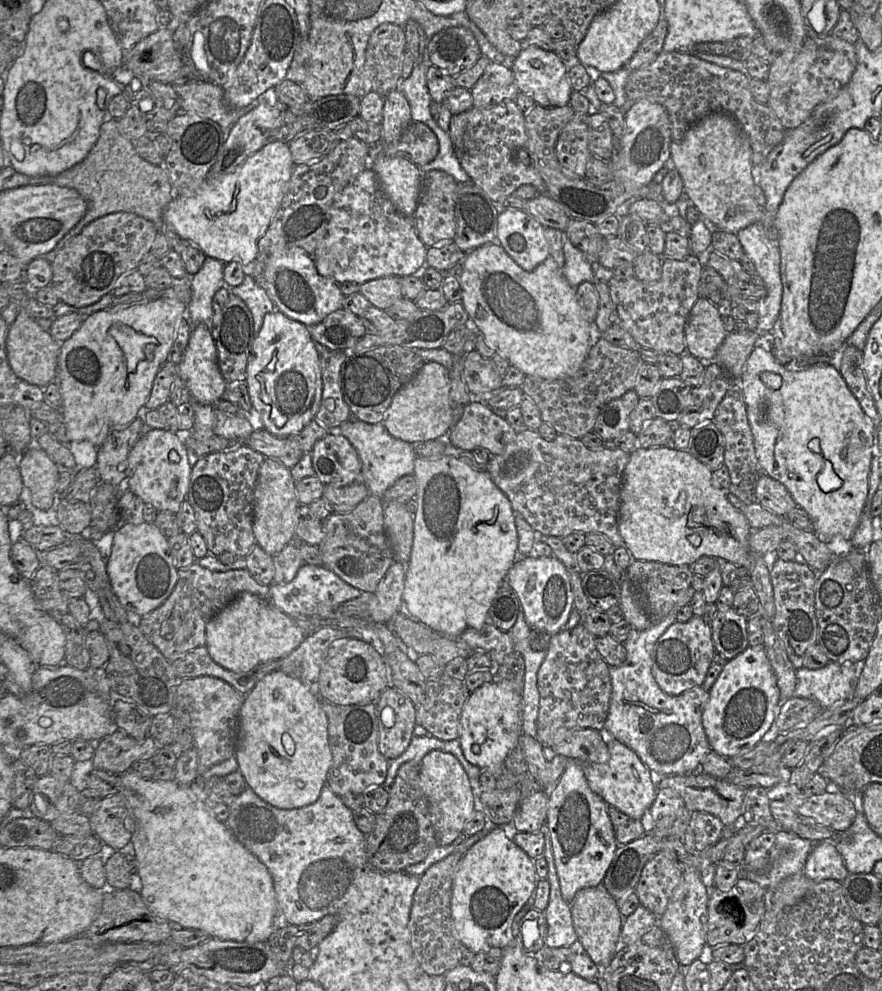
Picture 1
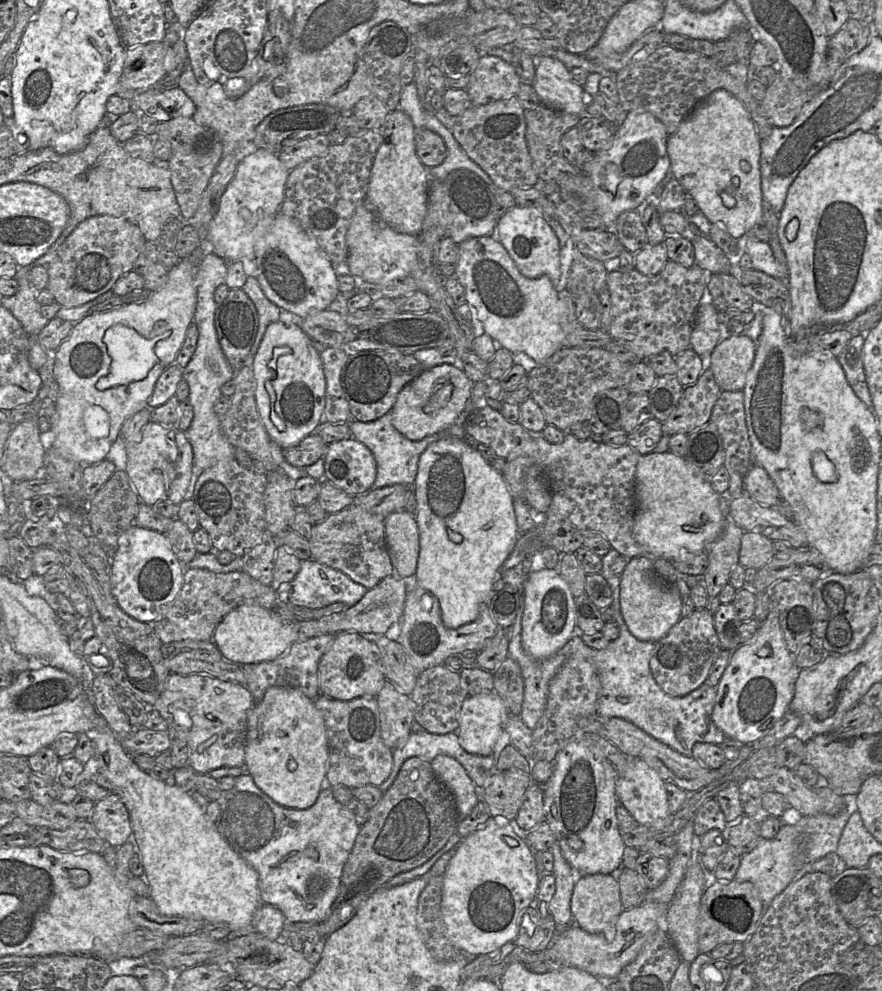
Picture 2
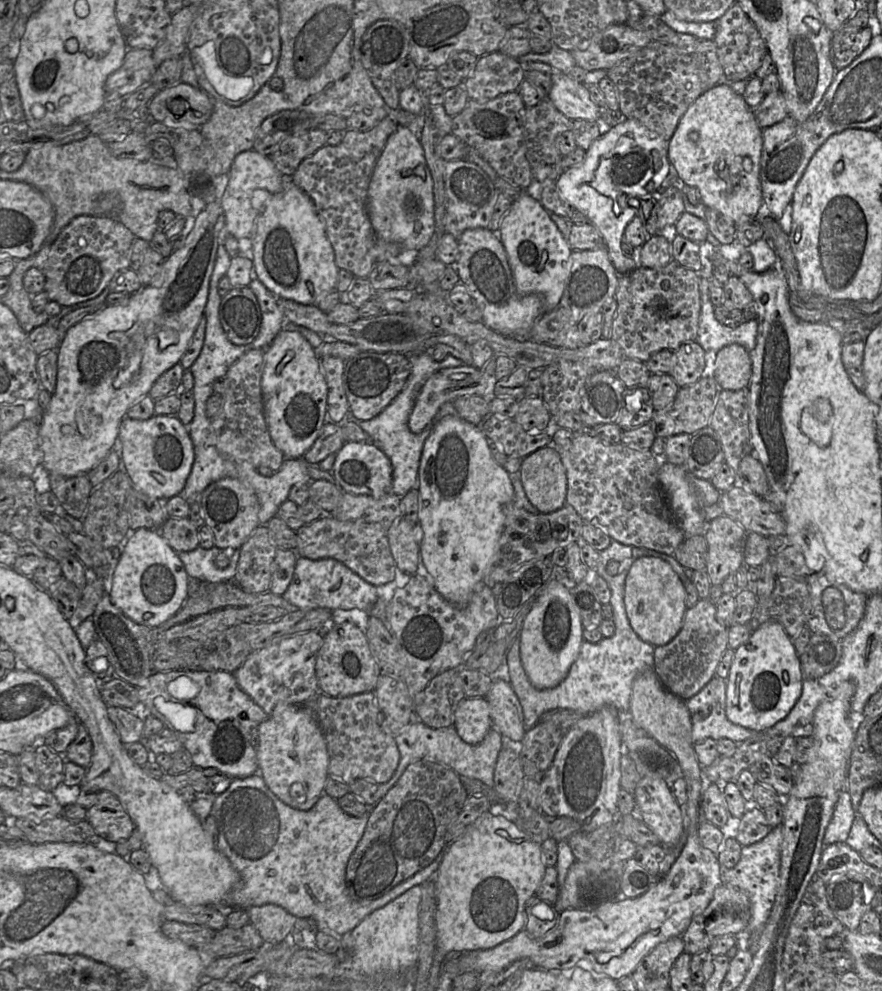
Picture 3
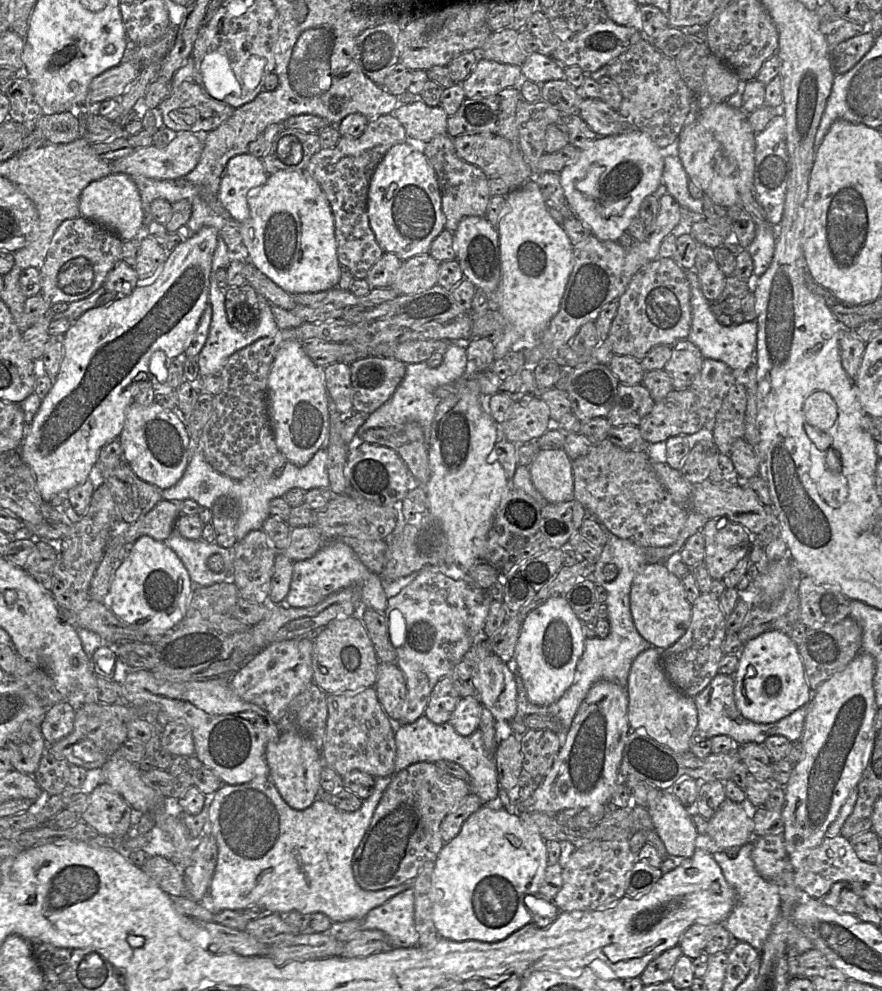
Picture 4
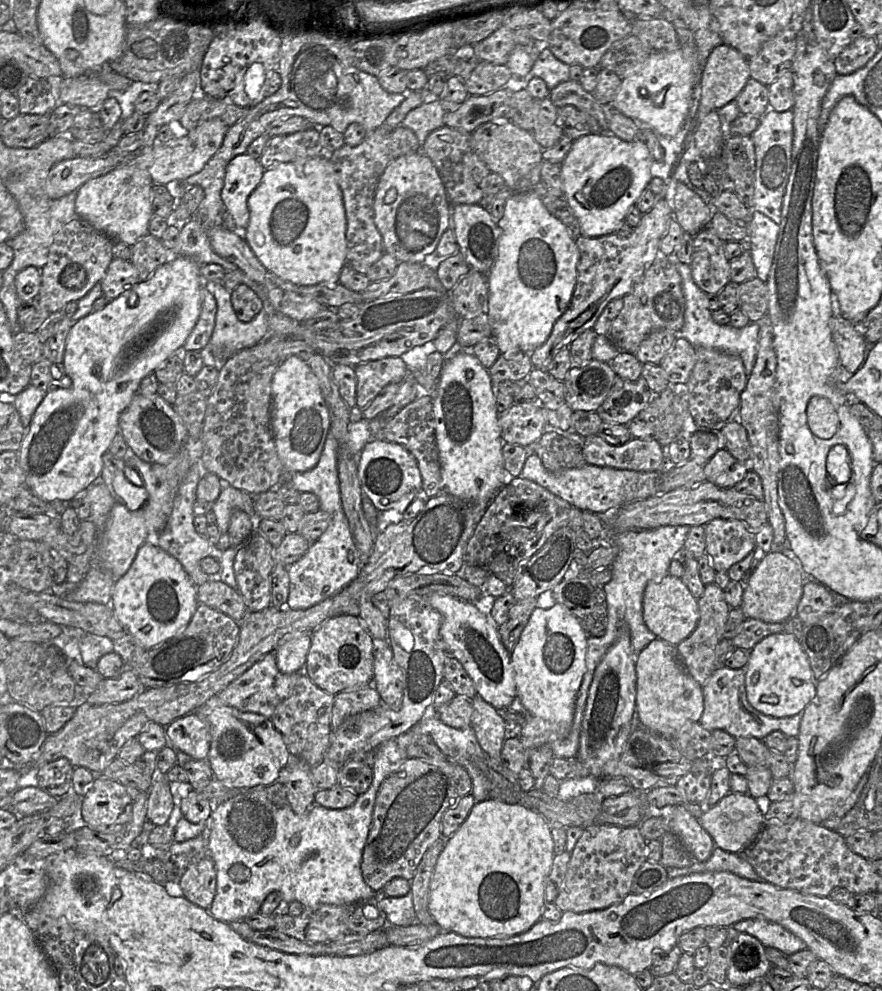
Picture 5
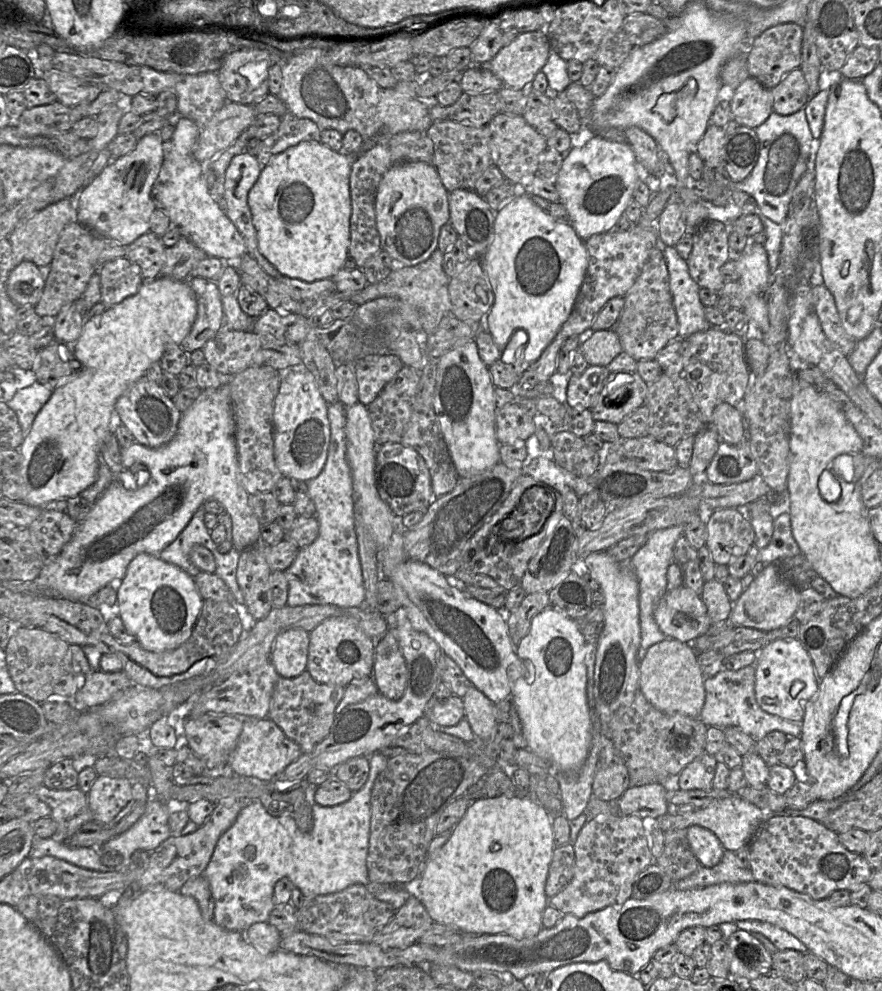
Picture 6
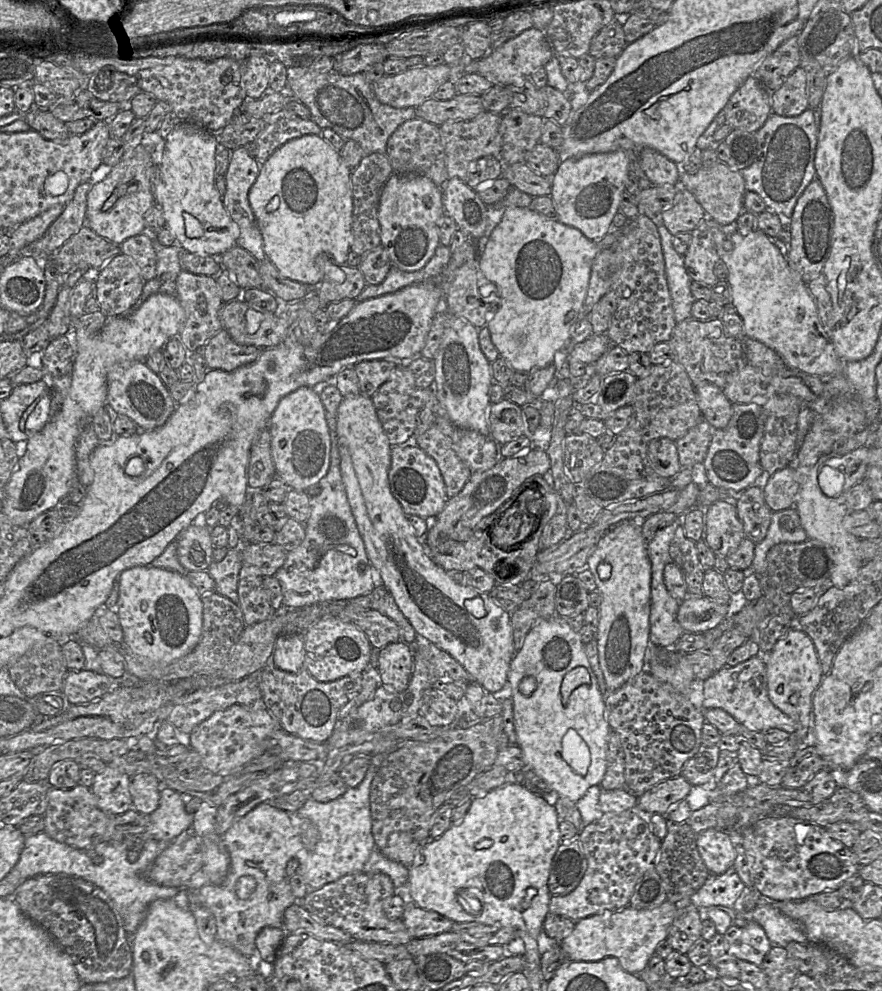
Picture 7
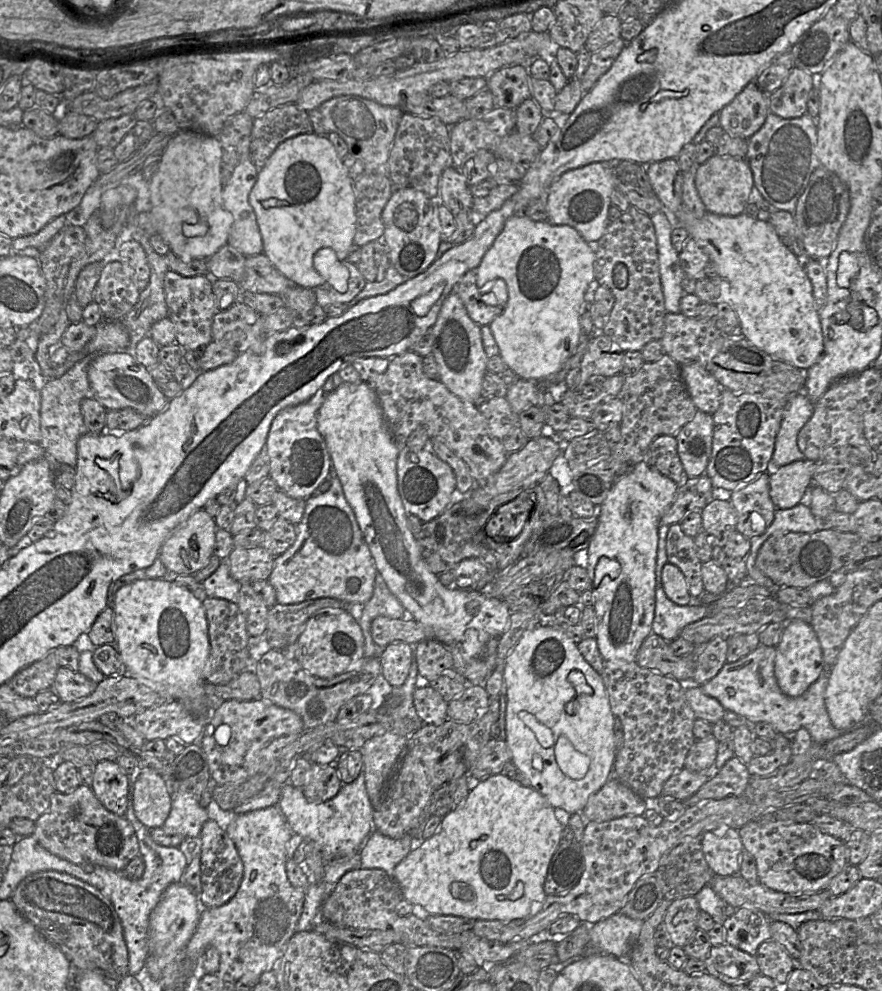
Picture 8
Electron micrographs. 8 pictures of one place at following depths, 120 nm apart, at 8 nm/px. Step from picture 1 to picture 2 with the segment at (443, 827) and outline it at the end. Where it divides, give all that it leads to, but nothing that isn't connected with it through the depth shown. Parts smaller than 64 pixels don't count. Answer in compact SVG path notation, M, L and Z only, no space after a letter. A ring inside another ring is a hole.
M447 755L436 756L431 767L439 782L452 795L459 818L467 817L480 800L480 790L464 767Z

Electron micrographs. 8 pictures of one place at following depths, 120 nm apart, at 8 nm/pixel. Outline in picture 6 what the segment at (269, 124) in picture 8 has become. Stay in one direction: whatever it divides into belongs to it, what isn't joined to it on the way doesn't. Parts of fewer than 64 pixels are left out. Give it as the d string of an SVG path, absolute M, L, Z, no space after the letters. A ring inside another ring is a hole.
M289 113L281 116L280 126L275 133L262 140L256 156L261 167L265 167L271 157L302 141L320 141L321 129L312 120L298 118Z

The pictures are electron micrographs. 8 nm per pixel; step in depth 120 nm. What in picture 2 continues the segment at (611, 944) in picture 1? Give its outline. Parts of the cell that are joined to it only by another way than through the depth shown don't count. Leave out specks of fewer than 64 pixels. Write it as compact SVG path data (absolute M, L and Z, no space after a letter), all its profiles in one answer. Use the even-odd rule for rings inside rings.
M616 874L582 875L571 898L573 923L592 934L614 926L623 911Z

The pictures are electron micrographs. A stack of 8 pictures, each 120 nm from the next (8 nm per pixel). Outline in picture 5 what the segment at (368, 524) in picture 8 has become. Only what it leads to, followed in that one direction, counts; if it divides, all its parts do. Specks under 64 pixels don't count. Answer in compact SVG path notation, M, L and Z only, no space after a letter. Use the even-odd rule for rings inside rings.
M433 593L428 596L428 602L442 616L440 637L449 656L456 658L469 677L472 679L477 695L493 706L496 710L509 707L517 695L514 669L511 663L511 654L505 649L500 635L499 627L490 615L483 614L470 602L458 599L451 595Z

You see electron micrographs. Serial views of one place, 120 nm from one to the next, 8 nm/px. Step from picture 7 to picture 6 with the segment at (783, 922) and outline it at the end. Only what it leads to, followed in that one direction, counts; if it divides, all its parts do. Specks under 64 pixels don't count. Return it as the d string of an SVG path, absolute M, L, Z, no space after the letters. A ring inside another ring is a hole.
M741 920L737 921L735 924L738 929L764 935L779 951L796 950L802 953L808 952L808 949L803 942L783 928L771 923L757 920Z

